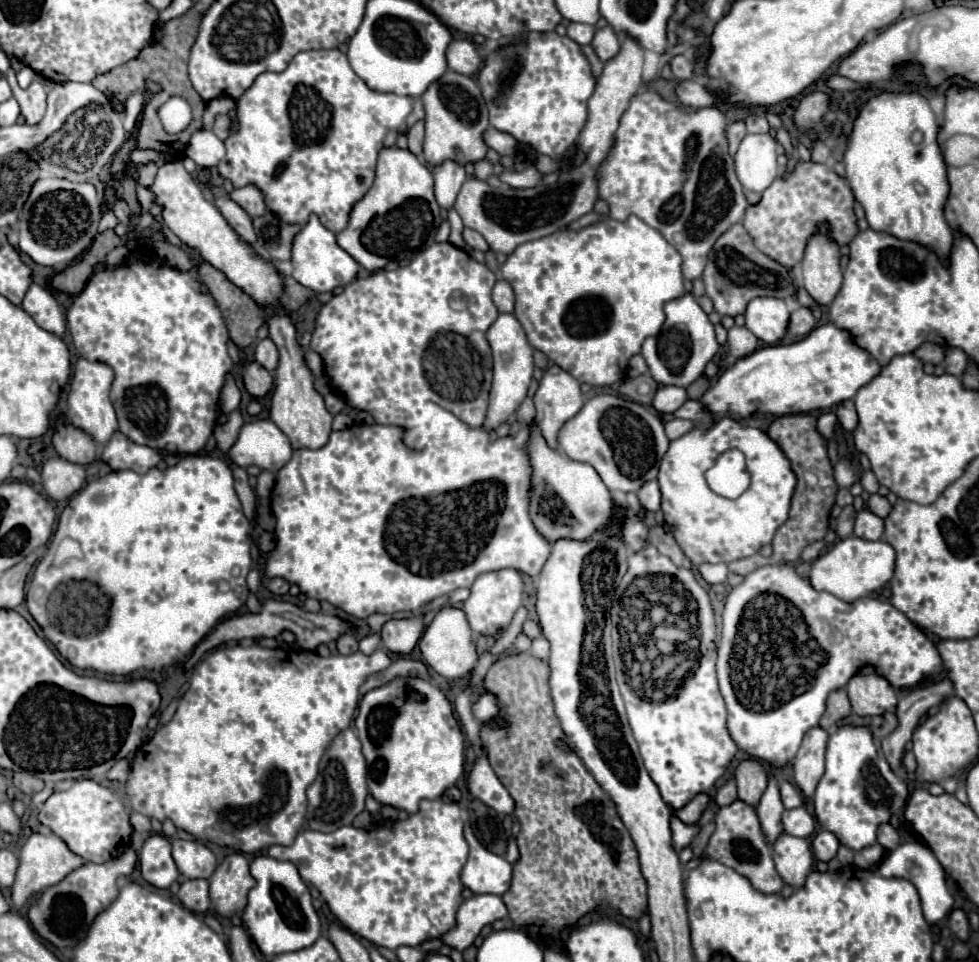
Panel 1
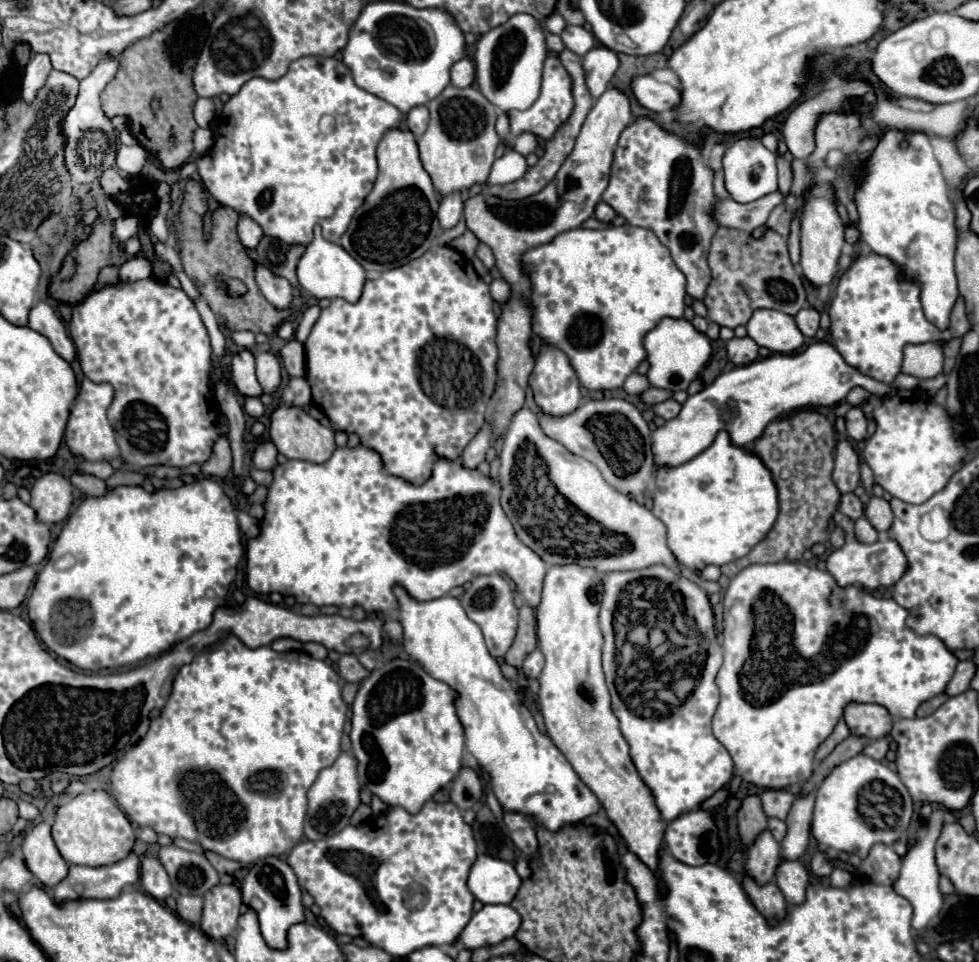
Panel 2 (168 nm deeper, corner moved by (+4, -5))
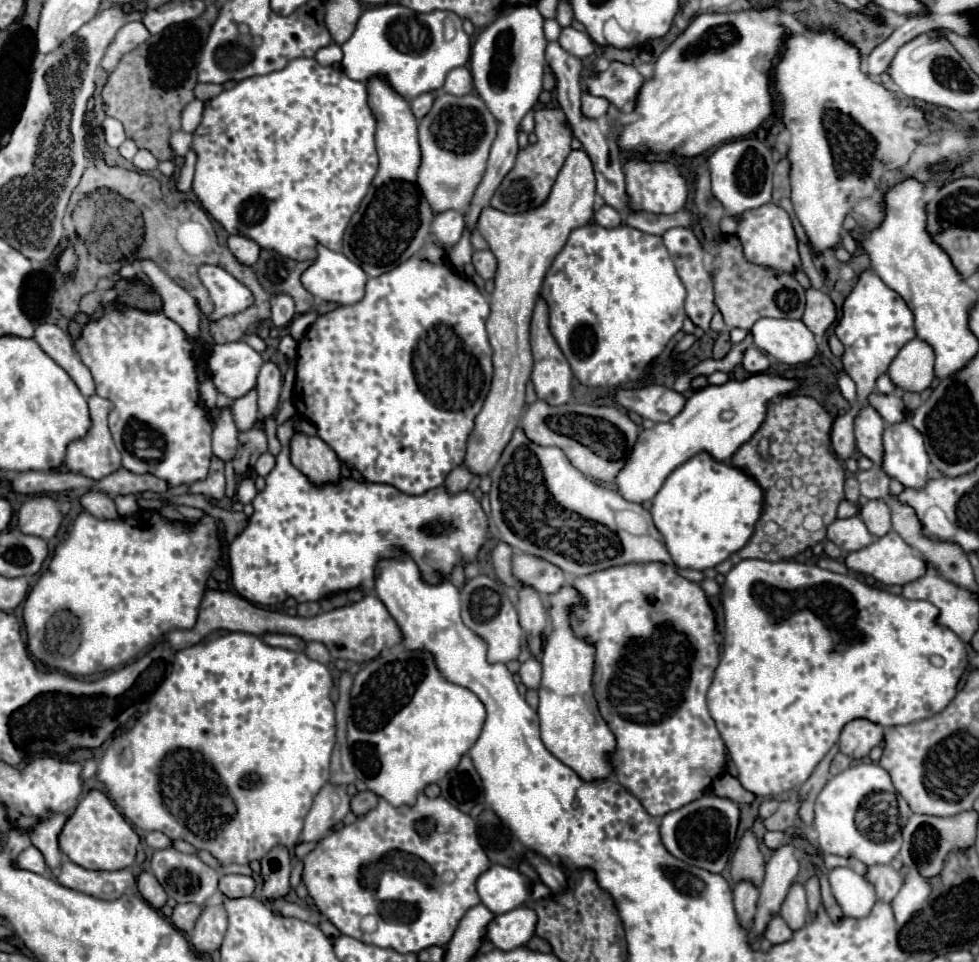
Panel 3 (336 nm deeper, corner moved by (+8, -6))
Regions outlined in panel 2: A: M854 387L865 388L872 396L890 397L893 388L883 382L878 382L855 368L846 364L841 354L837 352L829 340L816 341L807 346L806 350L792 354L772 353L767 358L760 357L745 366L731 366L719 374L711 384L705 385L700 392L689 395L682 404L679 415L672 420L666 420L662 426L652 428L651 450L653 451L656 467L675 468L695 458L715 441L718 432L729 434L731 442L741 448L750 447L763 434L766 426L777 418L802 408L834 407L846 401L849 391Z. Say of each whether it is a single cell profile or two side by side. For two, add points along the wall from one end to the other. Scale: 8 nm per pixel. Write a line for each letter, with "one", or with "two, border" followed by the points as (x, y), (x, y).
A: one

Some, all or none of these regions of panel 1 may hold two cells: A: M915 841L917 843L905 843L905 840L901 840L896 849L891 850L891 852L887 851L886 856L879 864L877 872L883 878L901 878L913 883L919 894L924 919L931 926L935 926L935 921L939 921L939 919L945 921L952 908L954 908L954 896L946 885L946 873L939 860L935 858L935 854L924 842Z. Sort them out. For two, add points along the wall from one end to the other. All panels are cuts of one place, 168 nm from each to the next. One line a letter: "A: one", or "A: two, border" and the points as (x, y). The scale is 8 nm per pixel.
A: one

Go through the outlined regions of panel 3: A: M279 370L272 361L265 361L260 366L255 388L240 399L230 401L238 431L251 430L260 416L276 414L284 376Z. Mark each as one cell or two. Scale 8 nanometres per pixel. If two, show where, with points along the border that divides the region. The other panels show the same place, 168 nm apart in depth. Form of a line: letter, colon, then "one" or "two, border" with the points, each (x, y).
A: two, border (254, 388), (257, 394), (257, 406), (260, 415)

